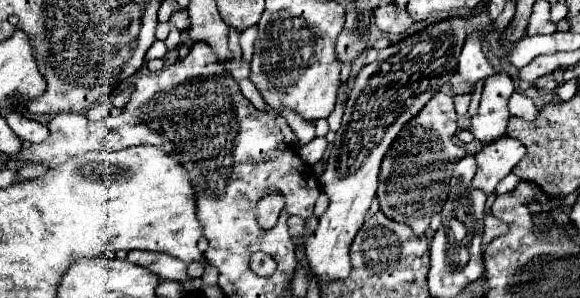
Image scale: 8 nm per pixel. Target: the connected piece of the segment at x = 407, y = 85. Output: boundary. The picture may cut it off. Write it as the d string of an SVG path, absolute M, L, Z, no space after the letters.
M452 16L448 20L434 22L424 30L378 50L376 60L366 64L354 78L328 166L318 178L322 192L330 198L330 206L322 214L316 232L306 242L308 262L320 280L348 278L348 248L354 240L354 234L366 220L370 202L376 196L380 162L398 132L426 106L434 94L442 90L442 86L450 84L464 40L464 16Z

